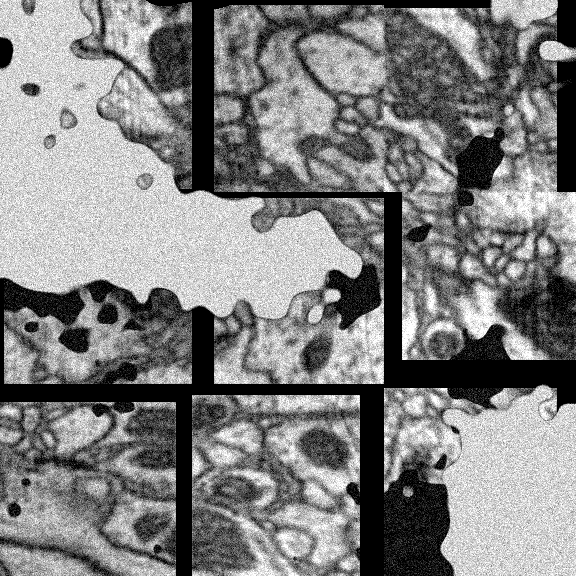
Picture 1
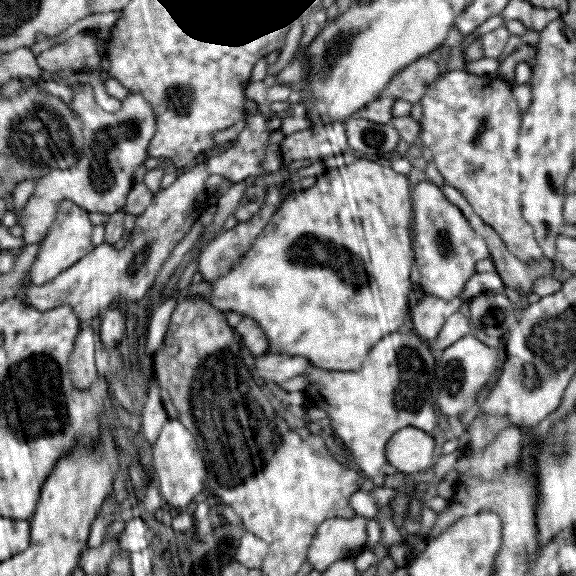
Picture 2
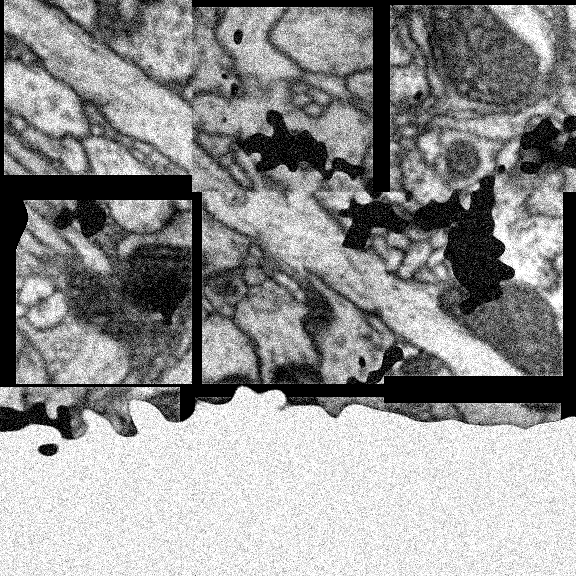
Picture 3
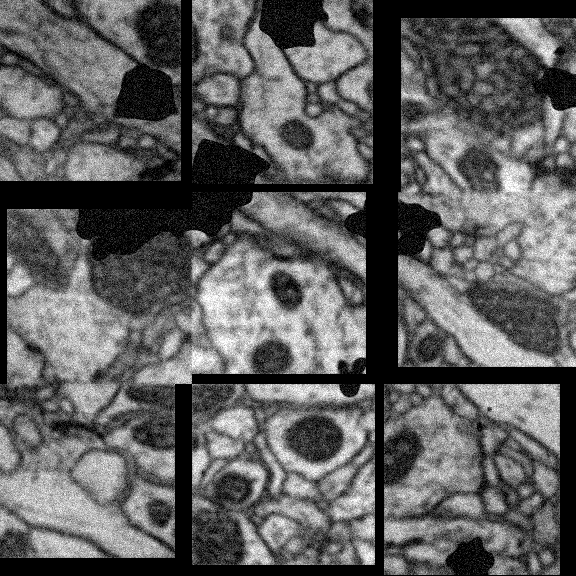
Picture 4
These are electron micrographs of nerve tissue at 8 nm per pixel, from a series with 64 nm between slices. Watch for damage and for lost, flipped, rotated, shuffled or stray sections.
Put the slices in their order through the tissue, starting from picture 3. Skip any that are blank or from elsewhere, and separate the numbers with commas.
3, 4, 1, 2

